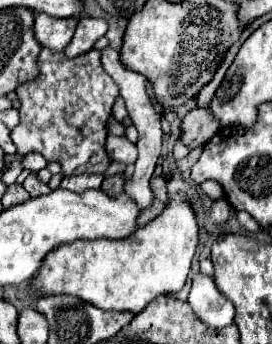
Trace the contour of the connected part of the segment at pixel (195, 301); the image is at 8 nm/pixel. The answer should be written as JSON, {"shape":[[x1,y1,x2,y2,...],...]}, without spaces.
{"shape":[[201,272,193,276,187,302,209,328,225,328,233,324,233,304,217,290,211,276]]}

